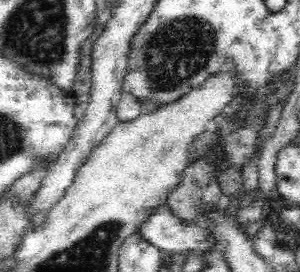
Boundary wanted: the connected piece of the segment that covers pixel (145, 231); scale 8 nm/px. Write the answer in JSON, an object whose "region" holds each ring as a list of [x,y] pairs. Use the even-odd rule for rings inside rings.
{"region":[[[166,205],[156,206],[154,212],[148,214],[132,234],[165,254],[184,254],[192,249],[204,253],[214,242],[214,238],[208,236],[206,227],[182,223],[170,215]]]}

